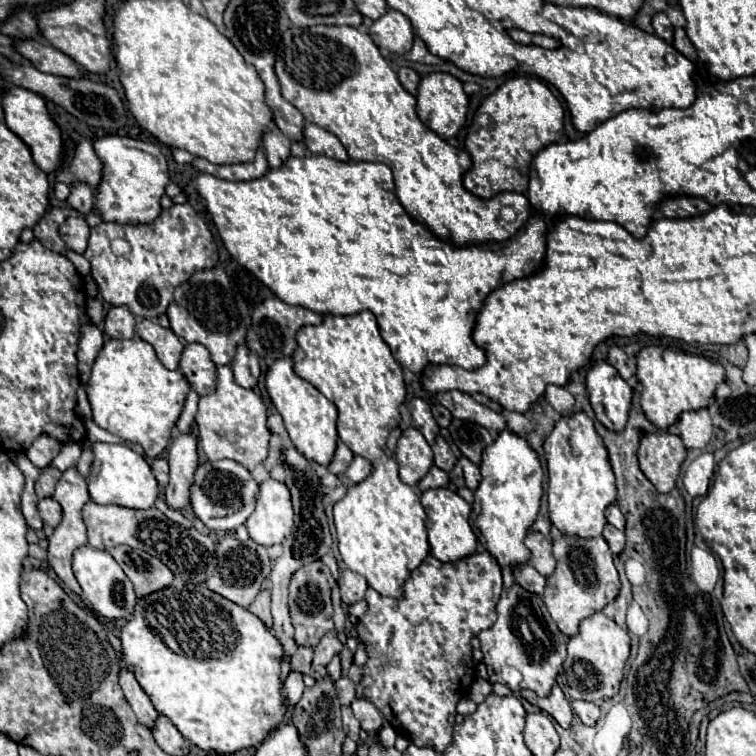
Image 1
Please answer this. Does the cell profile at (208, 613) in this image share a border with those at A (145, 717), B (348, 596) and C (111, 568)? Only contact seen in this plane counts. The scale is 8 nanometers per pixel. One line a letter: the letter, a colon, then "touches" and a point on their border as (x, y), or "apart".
A: touches (140, 687)
B: apart
C: touches (132, 612)

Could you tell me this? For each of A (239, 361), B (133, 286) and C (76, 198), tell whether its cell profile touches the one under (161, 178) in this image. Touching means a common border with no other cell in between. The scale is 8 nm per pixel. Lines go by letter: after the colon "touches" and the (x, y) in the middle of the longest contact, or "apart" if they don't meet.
A: apart
B: touches (132, 224)
C: touches (93, 201)

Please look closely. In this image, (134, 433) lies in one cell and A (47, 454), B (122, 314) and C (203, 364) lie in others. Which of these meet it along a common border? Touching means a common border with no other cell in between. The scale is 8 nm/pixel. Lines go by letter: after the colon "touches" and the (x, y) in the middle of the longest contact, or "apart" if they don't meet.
A: apart
B: touches (120, 338)
C: touches (184, 377)

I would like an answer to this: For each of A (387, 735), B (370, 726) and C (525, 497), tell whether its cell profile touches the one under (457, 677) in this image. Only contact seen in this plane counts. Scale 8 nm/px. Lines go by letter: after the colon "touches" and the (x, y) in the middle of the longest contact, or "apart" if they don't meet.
A: touches (392, 726)
B: touches (374, 705)
C: touches (493, 556)

